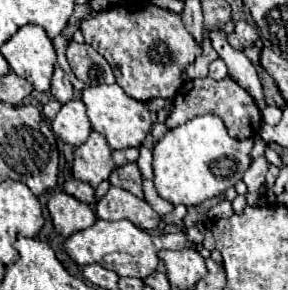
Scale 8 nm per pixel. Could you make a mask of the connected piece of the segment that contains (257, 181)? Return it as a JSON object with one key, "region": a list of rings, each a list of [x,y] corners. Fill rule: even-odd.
{"region":[[[258,157],[250,169],[244,173],[244,183],[248,185],[248,193],[246,193],[246,199],[248,199],[248,205],[256,205],[258,201],[258,189],[260,185],[264,183],[264,175],[266,175],[266,169],[268,169],[268,161],[264,157]]]}

